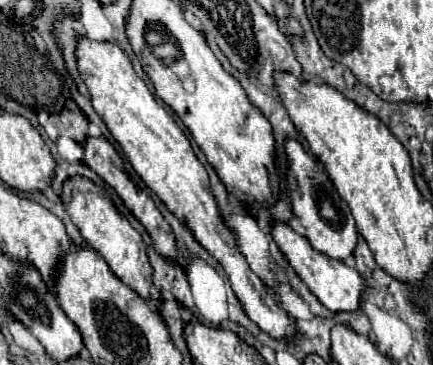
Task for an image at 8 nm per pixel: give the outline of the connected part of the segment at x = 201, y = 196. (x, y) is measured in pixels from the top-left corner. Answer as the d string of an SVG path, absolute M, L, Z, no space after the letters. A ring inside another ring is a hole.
M87 37L77 39L75 49L77 69L83 83L89 89L91 105L97 115L105 121L109 133L121 145L125 157L141 179L151 187L159 199L187 223L195 239L223 265L235 295L239 297L245 313L271 337L291 337L295 335L295 323L277 301L269 297L263 281L249 269L245 257L239 253L231 231L223 225L219 207L209 189L207 171L195 157L189 139L183 135L175 119L167 113L163 105L151 95L145 81L133 71L129 57L119 45L111 41L93 41Z

